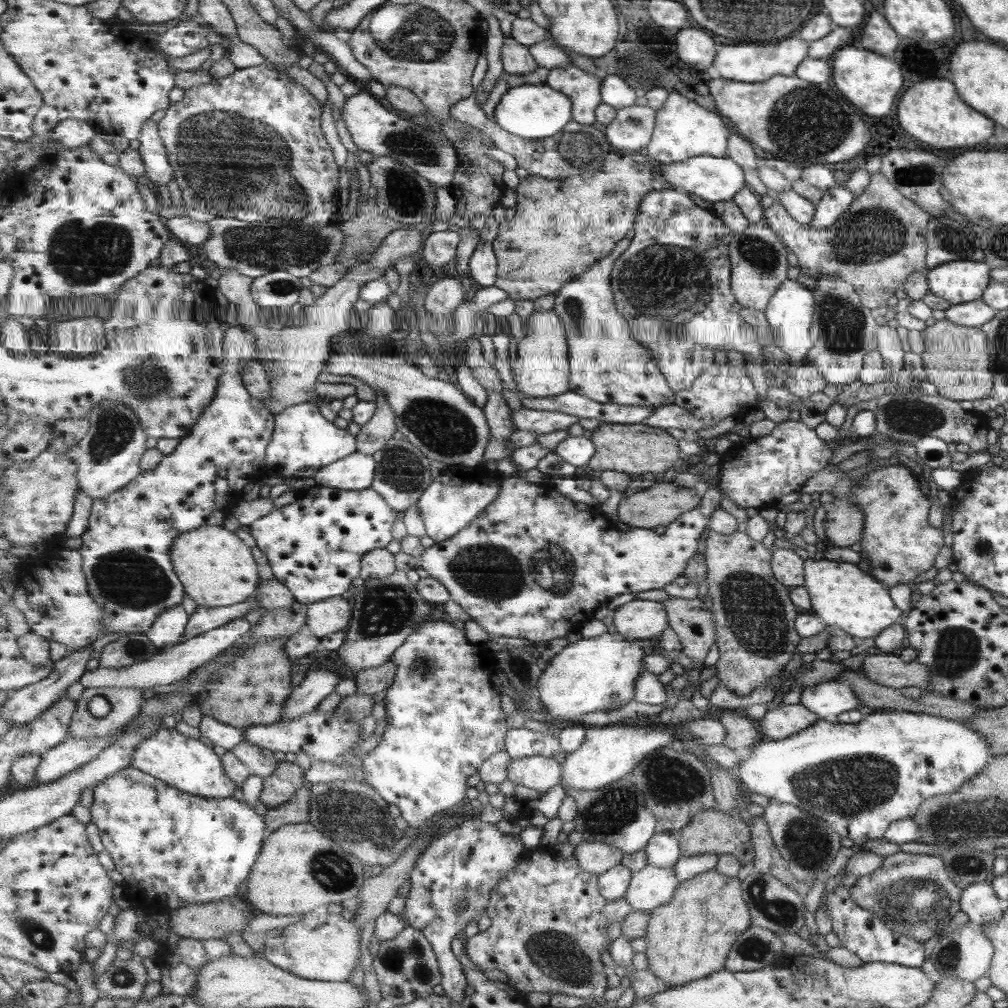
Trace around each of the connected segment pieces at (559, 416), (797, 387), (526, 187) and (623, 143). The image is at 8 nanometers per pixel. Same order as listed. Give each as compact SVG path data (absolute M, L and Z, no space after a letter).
M521 407L513 412L514 427L521 432L534 432L535 434L551 434L555 430L567 430L571 424L579 419L560 411L550 412Z
M808 364L791 365L785 374L786 378L782 386L795 394L797 398L805 398L811 393L822 392L827 383L823 380L822 374Z
M609 153L601 168L593 173L561 180L529 174L514 189L518 196L514 218L500 224L500 233L492 242L498 259L495 286L505 291L513 301L534 301L558 294L565 284L575 281L599 260L607 258L617 243L634 230L639 205L644 196L653 191L653 173L645 162L641 164L629 155Z
M648 105L618 110L615 120L603 129L607 142L619 150L645 153L656 129L657 113Z

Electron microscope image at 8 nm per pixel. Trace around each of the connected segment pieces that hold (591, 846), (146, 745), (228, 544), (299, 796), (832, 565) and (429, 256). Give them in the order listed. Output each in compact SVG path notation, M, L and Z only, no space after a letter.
M583 841L575 846L574 856L580 868L589 874L603 874L615 866L621 865L623 851L612 844Z
M171 723L161 727L156 733L143 740L135 748L132 768L137 768L146 774L163 780L174 788L185 793L212 799L231 797L237 785L227 777L223 767L222 758L215 754L211 746L201 740L189 738L172 727Z
M223 525L202 526L181 533L174 540L171 558L174 571L198 606L215 608L245 602L257 592L261 582L252 548Z
M306 781L305 786L299 788L287 804L279 806L279 809L268 809L264 816L268 834L278 828L289 824L310 823L312 793L309 792L310 784Z
M807 558L805 572L803 588L810 598L809 612L817 616L824 626L837 626L856 641L874 639L881 631L895 624L901 614L893 606L885 587L874 577L863 574L853 563Z
M459 231L428 232L421 257L434 269L445 266L458 256L458 246L461 237Z

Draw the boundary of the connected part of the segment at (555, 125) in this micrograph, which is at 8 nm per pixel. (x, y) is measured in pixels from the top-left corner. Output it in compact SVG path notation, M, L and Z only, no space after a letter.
M522 84L507 88L495 107L494 116L502 129L526 139L546 139L559 132L574 120L574 103L566 94L558 92L550 85Z

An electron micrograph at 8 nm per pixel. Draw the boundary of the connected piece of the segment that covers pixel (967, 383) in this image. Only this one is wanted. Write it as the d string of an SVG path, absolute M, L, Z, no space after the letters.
M943 319L925 326L920 334L925 346L920 355L925 380L935 386L937 395L957 402L989 396L993 386L993 371L986 333L980 327L967 328Z

